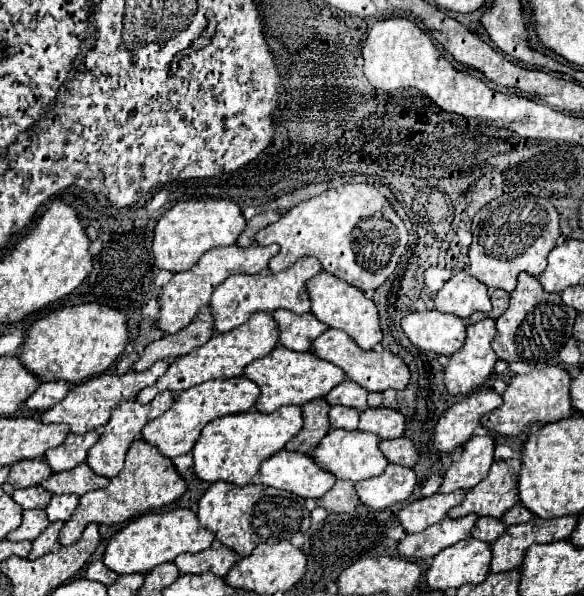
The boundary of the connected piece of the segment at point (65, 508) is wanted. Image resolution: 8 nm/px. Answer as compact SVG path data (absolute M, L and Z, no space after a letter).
M55 494L51 498L51 502L49 502L49 506L45 508L49 522L57 522L57 520L67 522L71 518L77 502L79 502L79 496L67 496L67 494L59 494L57 496Z

